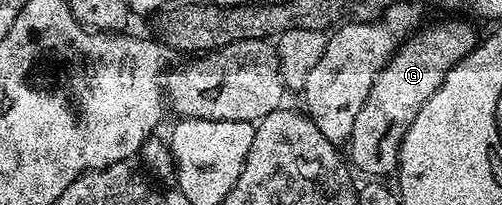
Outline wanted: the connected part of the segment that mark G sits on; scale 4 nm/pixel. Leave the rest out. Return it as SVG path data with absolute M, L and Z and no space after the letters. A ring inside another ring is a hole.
M469 20L466 21L442 21L435 29L423 28L422 34L407 37L394 50L388 64L376 75L348 138L348 161L357 172L359 169L367 173L367 178L382 179L385 173L393 174L397 170L398 148L408 127L412 127L416 115L420 115L420 107L438 90L446 73L480 43L477 31L469 25Z

